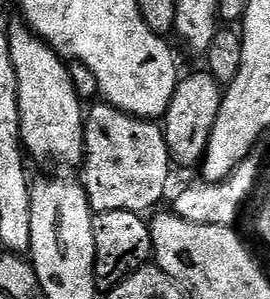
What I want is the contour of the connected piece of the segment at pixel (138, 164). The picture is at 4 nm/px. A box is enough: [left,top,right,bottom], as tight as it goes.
[79,101,171,215]

